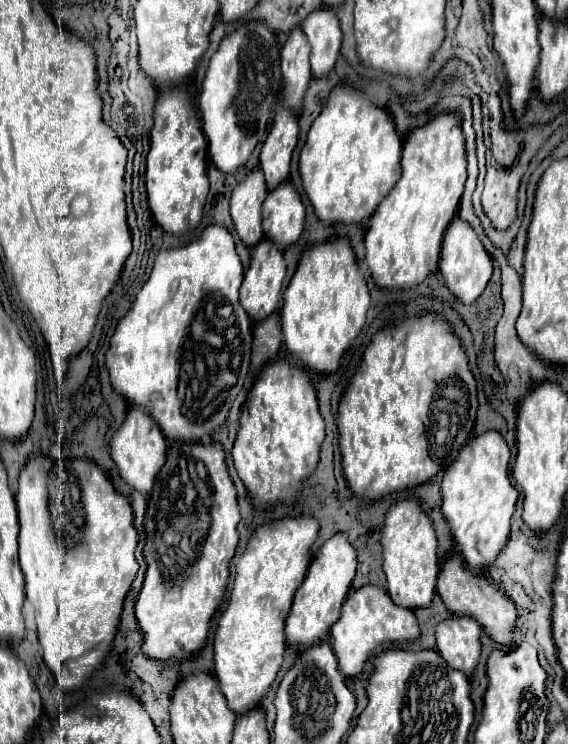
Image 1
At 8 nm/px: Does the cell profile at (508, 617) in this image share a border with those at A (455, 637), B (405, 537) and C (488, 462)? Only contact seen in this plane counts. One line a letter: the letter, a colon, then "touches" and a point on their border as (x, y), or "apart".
A: touches (472, 617)
B: touches (437, 576)
C: touches (467, 565)

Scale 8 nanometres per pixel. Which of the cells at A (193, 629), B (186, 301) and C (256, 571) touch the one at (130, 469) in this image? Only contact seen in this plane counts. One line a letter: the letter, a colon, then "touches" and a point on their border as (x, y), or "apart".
A: touches (160, 470)
B: touches (152, 419)
C: apart

